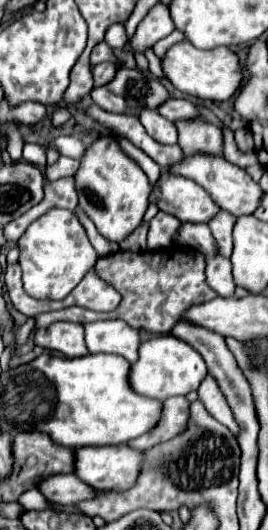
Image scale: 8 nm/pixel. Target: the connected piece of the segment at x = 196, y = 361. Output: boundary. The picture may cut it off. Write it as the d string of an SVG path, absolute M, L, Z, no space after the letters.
M157 335L141 343L139 359L131 363L129 369L129 385L139 395L165 401L169 397L187 395L189 391L195 391L199 383L205 379L205 375L207 375L207 365L201 359L201 355L193 351L193 347L189 347L189 343L173 335Z

